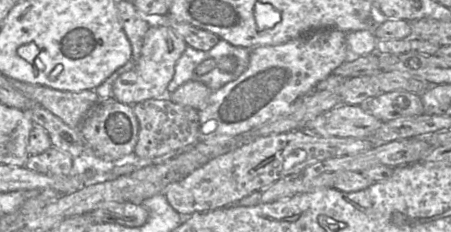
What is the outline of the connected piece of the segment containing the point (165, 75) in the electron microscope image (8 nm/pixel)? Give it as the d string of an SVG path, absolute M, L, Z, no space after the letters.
M152 25L146 32L137 64L121 74L113 83L112 97L118 102L135 105L167 95L167 87L175 72L175 65L186 49L185 41L168 25Z

